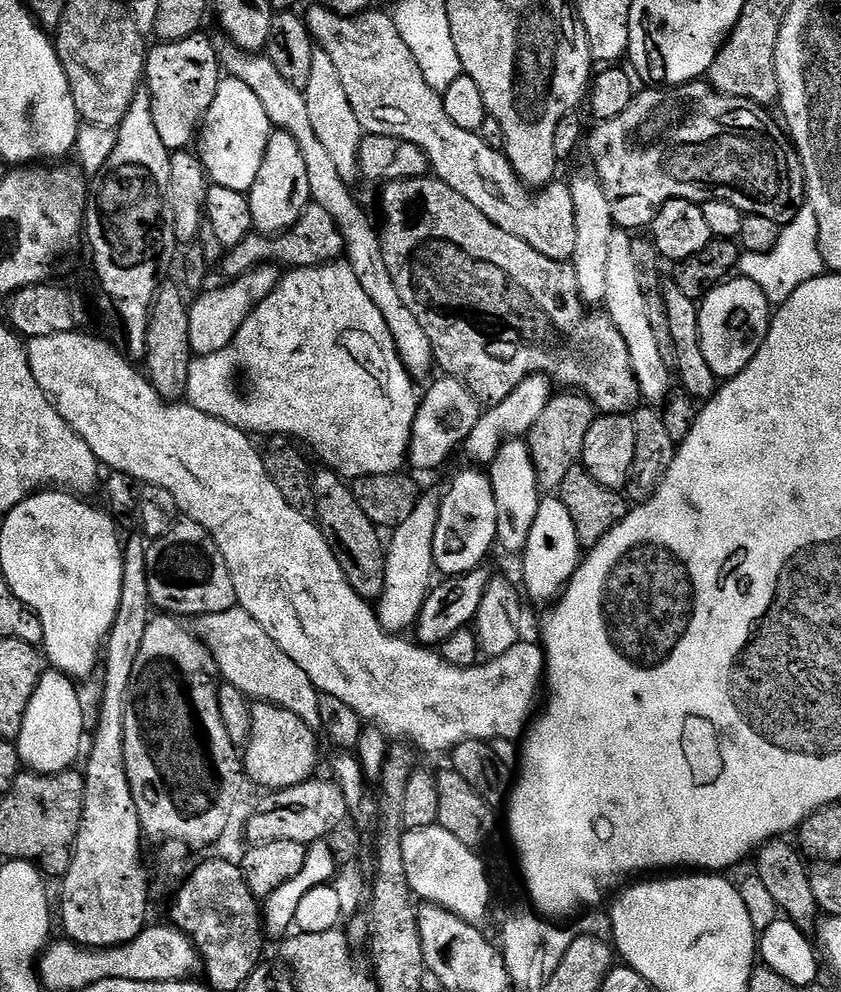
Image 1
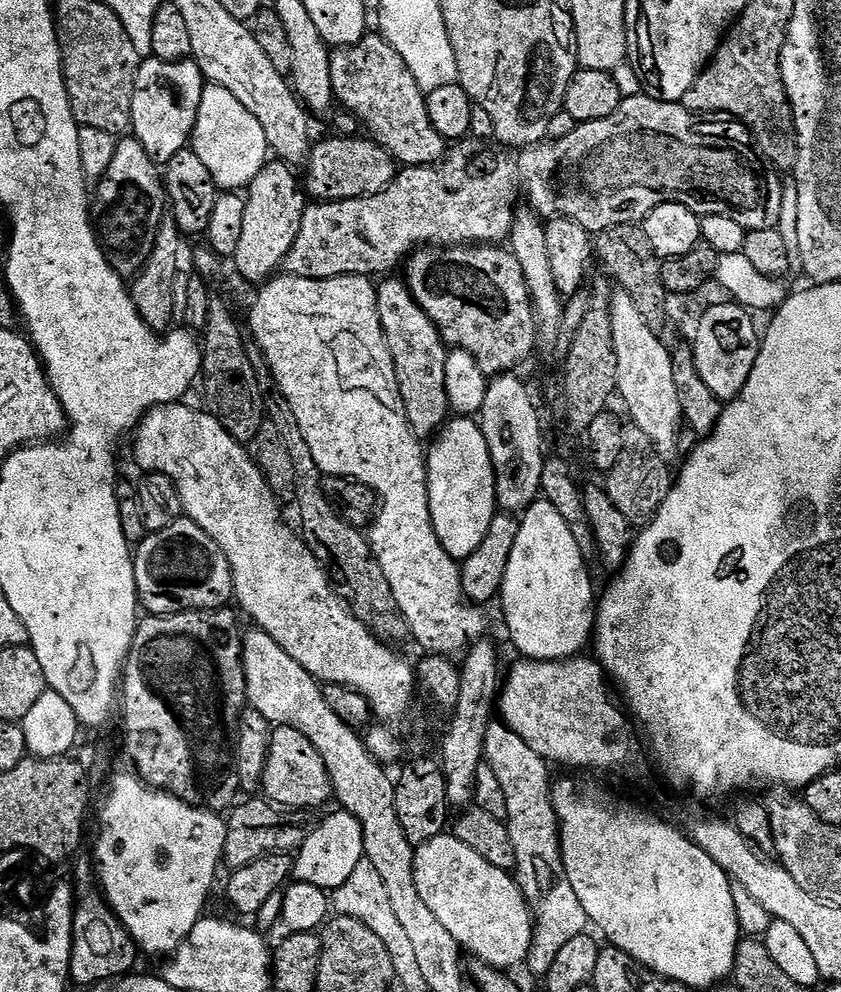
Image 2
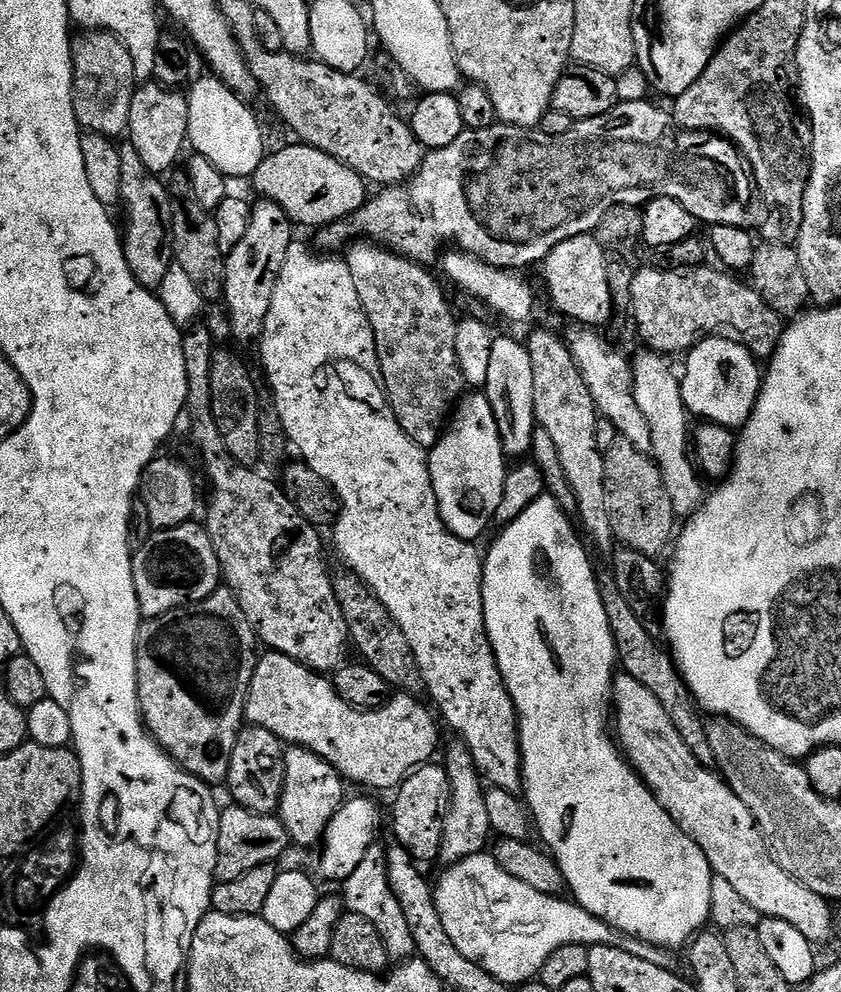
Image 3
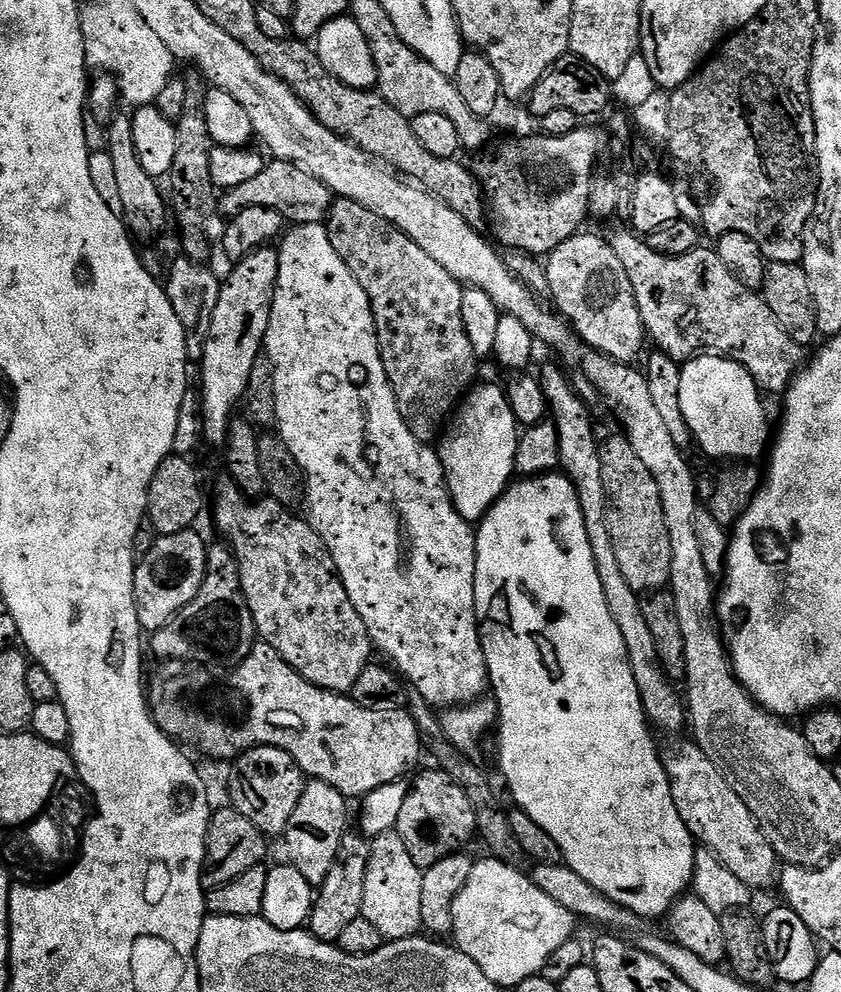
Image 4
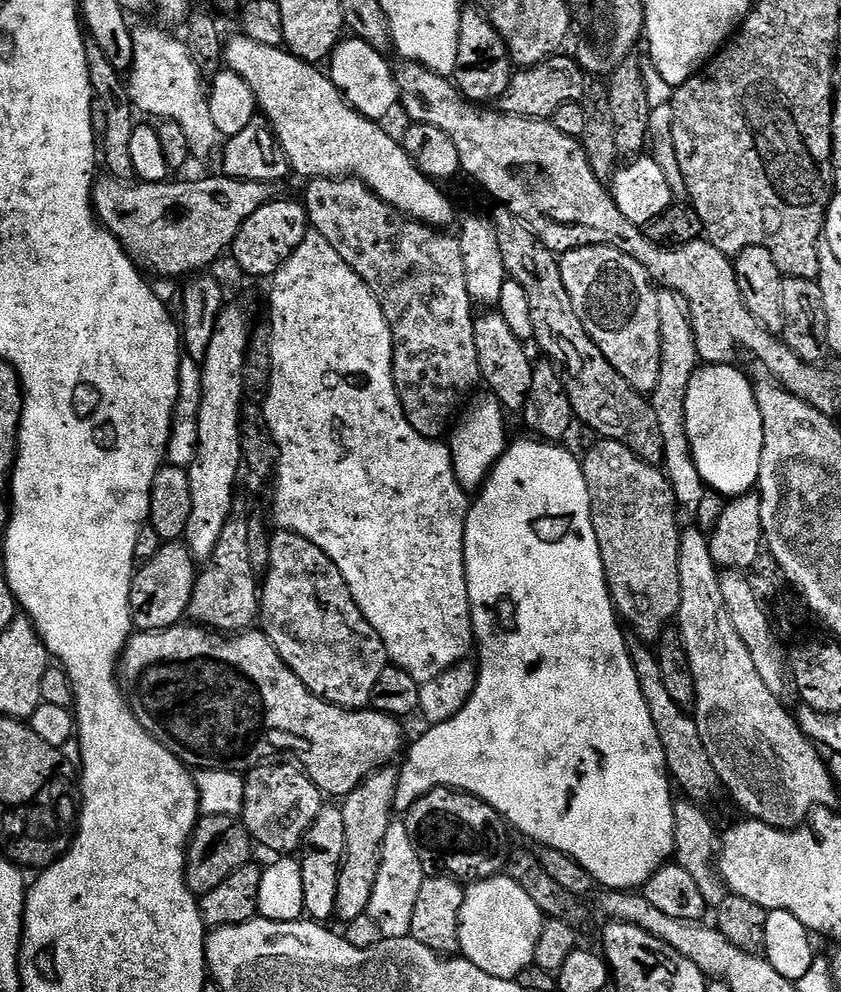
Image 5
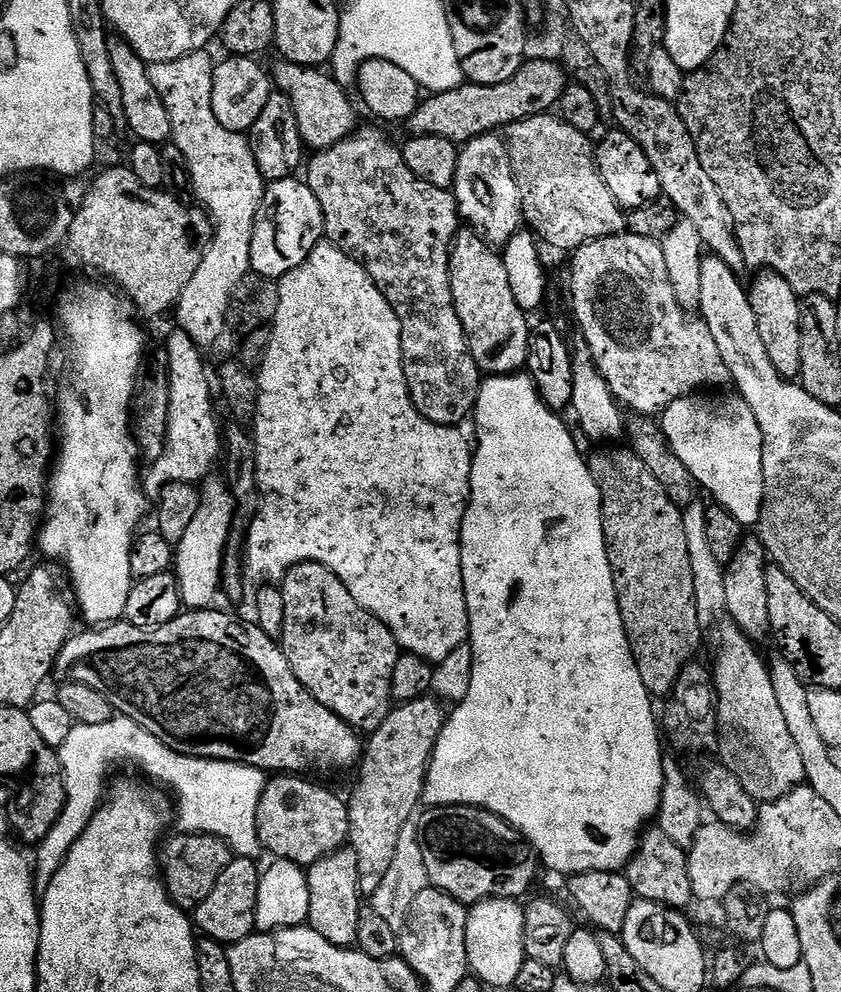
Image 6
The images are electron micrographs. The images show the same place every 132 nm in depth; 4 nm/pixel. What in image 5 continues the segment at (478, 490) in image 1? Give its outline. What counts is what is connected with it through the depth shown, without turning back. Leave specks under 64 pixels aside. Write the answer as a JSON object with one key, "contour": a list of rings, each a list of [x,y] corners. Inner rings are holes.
{"contour":[[[484,390],[467,401],[458,419],[451,425],[446,443],[454,462],[454,474],[469,494],[475,493],[484,485],[484,481],[492,472],[492,467],[500,461],[501,454],[510,443],[508,424],[504,421],[504,416],[506,417],[506,410],[498,402],[498,398]]]}

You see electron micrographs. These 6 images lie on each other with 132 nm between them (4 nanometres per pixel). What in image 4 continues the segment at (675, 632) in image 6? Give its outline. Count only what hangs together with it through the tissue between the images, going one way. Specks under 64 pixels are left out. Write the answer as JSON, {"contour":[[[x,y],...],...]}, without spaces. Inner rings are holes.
{"contour":[[[614,434],[600,445],[602,458],[602,482],[608,495],[608,529],[610,538],[614,542],[614,555],[618,557],[618,567],[626,577],[626,582],[636,592],[641,594],[655,594],[667,589],[670,584],[670,530],[666,530],[666,518],[662,514],[662,494],[658,494],[658,482],[646,466],[634,454],[634,446],[630,446],[628,437]]]}

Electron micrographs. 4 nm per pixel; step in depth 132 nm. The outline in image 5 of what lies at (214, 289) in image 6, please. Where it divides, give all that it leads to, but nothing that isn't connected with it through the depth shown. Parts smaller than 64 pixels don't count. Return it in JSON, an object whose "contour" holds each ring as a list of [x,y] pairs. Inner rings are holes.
{"contour":[[[137,27],[132,34],[133,58],[130,71],[126,76],[128,97],[132,99],[137,113],[157,116],[157,121],[173,120],[186,130],[188,145],[193,157],[204,160],[216,148],[218,133],[210,118],[210,106],[206,84],[202,79],[200,67],[188,53],[183,39],[175,40],[156,28]]]}

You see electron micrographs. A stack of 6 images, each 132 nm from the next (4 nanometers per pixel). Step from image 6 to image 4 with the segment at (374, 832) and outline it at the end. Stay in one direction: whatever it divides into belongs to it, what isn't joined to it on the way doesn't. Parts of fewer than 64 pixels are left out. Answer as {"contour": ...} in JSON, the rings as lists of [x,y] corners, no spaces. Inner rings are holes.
{"contour":[[[356,830],[344,833],[342,846],[338,846],[338,858],[326,874],[326,882],[318,886],[312,902],[312,913],[308,915],[307,931],[327,944],[336,944],[342,938],[342,930],[362,916],[362,897],[366,891],[366,866],[370,866],[369,837]]]}

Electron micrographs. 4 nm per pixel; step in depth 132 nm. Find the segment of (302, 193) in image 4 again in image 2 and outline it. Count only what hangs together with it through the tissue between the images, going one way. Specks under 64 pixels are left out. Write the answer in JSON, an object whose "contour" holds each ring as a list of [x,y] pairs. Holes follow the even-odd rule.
{"contour":[[[352,134],[345,135],[344,140],[324,140],[315,145],[311,156],[308,157],[306,171],[308,171],[308,184],[306,180],[306,192],[313,201],[323,202],[325,200],[349,200],[350,198],[362,198],[370,194],[378,194],[394,182],[398,165],[396,159],[384,149],[384,145],[375,139],[355,140]]]}

